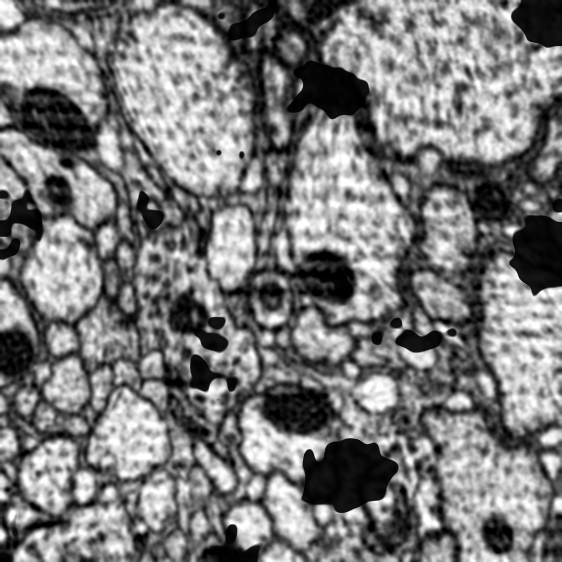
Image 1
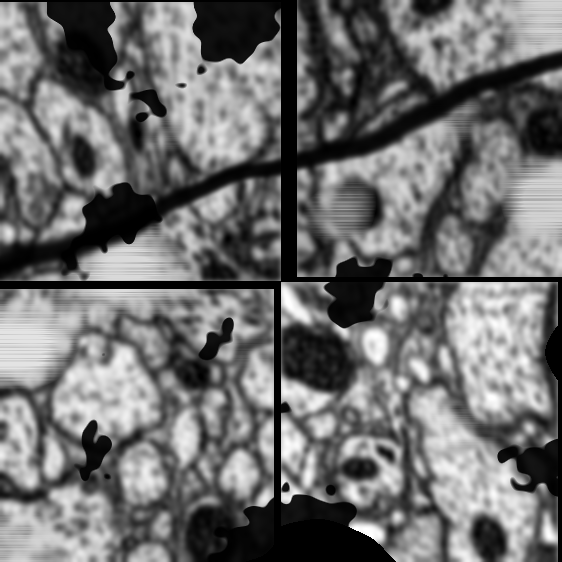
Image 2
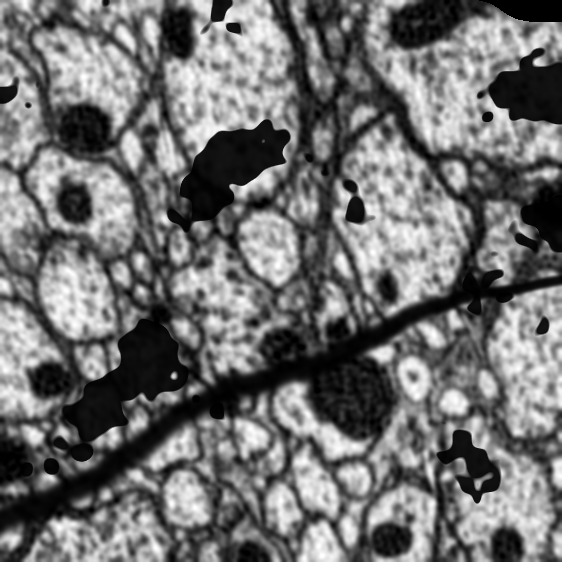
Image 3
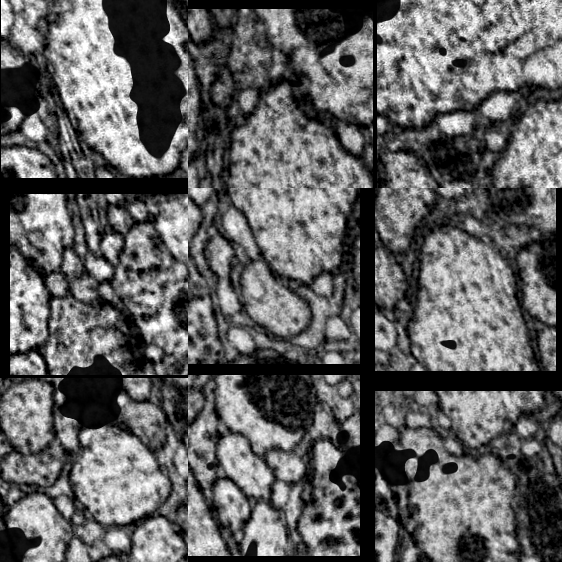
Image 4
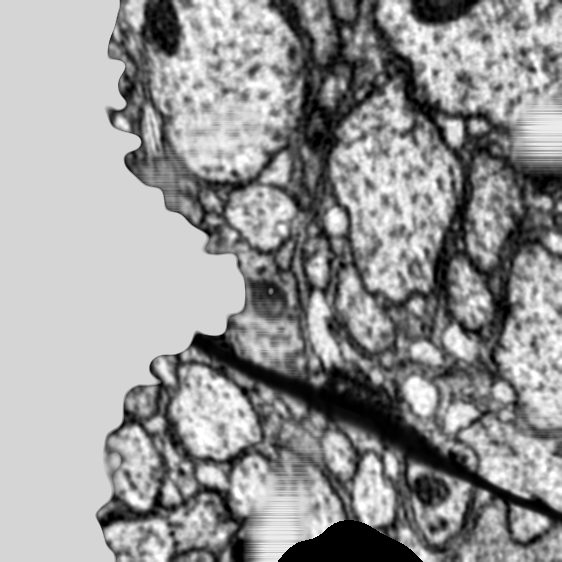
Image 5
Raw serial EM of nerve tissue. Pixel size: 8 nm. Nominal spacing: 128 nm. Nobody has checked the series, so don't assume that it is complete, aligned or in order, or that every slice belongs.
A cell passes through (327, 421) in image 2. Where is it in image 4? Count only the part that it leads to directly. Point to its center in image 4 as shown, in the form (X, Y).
(287, 467)

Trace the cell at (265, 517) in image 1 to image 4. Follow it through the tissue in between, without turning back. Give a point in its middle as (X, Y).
(233, 509)

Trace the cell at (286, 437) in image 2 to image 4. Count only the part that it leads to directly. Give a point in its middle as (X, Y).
(235, 454)

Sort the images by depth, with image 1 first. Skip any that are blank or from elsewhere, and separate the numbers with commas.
1, 2, 3, 5, 4

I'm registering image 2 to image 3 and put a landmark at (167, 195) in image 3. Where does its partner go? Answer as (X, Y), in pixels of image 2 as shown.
(147, 146)

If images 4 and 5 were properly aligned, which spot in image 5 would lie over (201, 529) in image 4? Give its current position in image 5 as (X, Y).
(312, 470)

